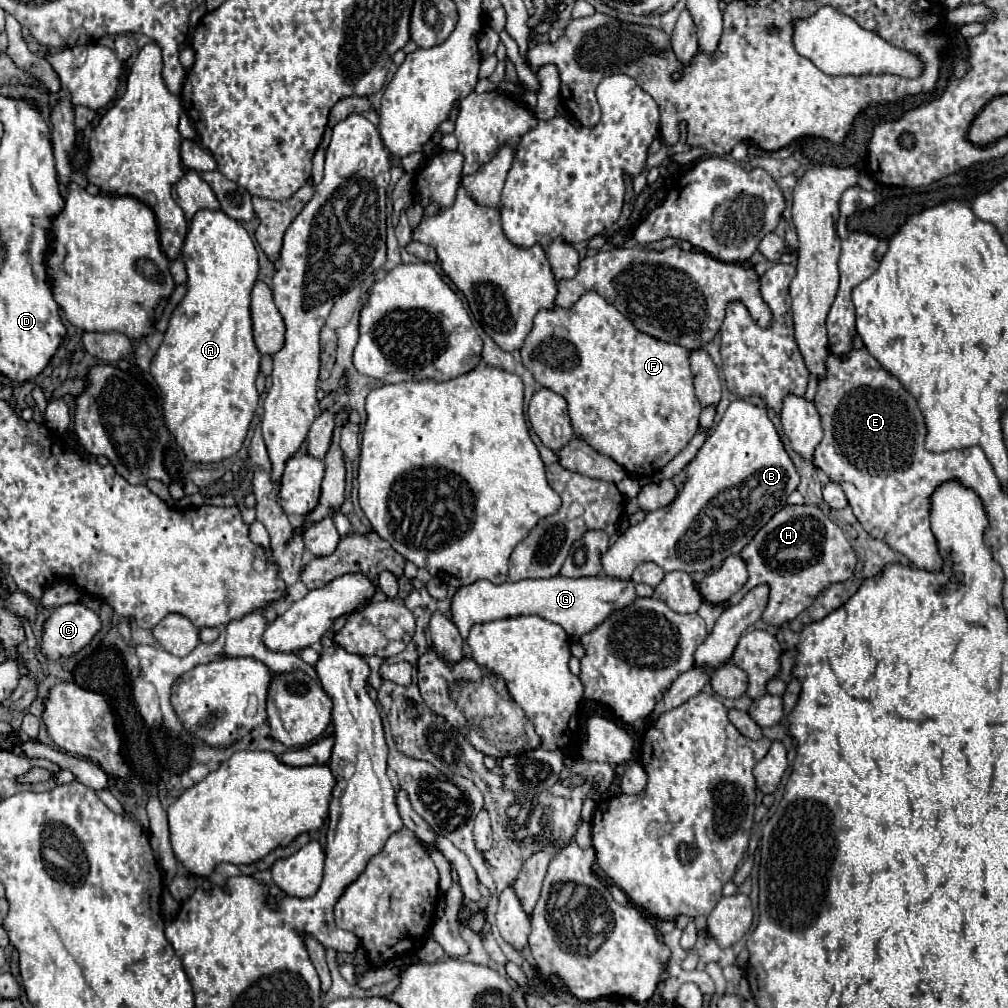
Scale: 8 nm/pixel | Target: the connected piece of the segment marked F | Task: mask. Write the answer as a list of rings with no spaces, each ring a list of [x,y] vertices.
[[[585,292],[569,310],[567,308],[551,308],[551,310],[539,310],[535,320],[533,320],[533,328],[531,332],[527,334],[525,342],[523,342],[523,348],[521,348],[521,360],[523,360],[523,366],[533,374],[533,378],[561,394],[565,400],[567,400],[567,406],[569,406],[569,416],[571,416],[571,426],[575,430],[575,436],[579,440],[587,440],[587,444],[591,444],[591,448],[595,448],[599,454],[615,460],[619,466],[625,468],[625,472],[633,478],[643,478],[643,476],[653,476],[655,472],[659,472],[667,462],[671,462],[689,442],[691,438],[697,434],[699,430],[699,414],[703,410],[699,398],[695,396],[695,388],[693,388],[693,374],[691,374],[691,368],[689,368],[689,352],[685,348],[679,348],[679,344],[667,344],[663,340],[655,340],[653,336],[647,336],[643,332],[639,332],[631,320],[627,320],[613,304],[605,302],[597,292]]]

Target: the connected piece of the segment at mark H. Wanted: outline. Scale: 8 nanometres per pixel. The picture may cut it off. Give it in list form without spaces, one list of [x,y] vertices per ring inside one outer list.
[[[783,506],[755,536],[753,540],[743,548],[741,558],[747,564],[747,572],[749,572],[749,580],[747,584],[729,600],[729,604],[739,604],[739,600],[755,586],[759,584],[767,584],[769,586],[769,600],[767,606],[763,610],[763,620],[783,626],[789,620],[793,620],[797,614],[801,614],[803,610],[807,610],[817,596],[831,584],[835,582],[845,582],[853,576],[855,570],[855,552],[849,544],[849,540],[845,538],[845,534],[841,532],[841,528],[825,514],[821,512],[817,506]]]

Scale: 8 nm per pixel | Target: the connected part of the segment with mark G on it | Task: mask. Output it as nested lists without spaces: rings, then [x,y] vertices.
[[[593,576],[593,578],[545,578],[545,580],[519,580],[519,582],[505,582],[505,584],[491,584],[487,580],[473,582],[461,590],[451,600],[451,618],[457,624],[461,636],[467,640],[467,634],[473,624],[477,622],[491,622],[497,618],[521,616],[521,614],[537,614],[549,622],[563,626],[573,642],[587,632],[593,632],[607,616],[615,614],[617,610],[627,608],[637,600],[635,582],[633,580],[619,580],[611,576]]]

